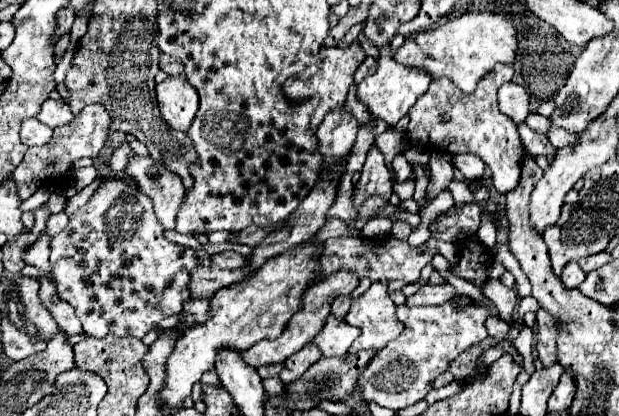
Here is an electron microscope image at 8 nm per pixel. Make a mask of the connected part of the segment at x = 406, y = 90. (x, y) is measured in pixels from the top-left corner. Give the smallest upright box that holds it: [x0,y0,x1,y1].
[359,44,433,126]

